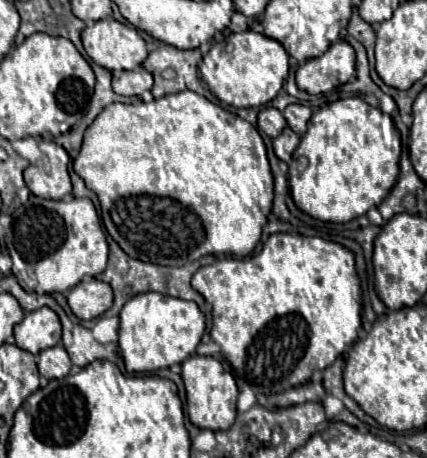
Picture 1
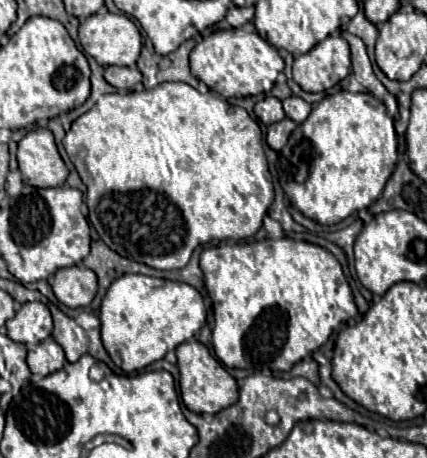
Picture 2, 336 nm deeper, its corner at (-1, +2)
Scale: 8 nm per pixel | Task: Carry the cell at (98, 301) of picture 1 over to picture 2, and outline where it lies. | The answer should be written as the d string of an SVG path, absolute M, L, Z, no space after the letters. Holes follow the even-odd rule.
M70 266L70 268L60 268L52 280L50 280L54 296L70 306L70 308L80 308L88 306L92 298L96 296L96 276L88 268L82 266Z

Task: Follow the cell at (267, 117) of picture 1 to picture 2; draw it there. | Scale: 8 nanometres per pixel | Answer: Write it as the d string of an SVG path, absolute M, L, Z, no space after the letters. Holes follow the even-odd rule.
M266 96L264 100L256 102L254 114L256 114L258 120L260 120L262 124L266 124L266 126L270 126L270 124L286 118L286 116L284 116L284 110L282 110L282 102L280 102L278 98L274 98L274 96Z

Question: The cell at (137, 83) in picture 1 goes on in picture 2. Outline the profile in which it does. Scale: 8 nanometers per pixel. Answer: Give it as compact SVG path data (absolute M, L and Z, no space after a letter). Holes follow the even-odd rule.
M106 66L104 68L104 78L108 84L120 90L132 90L140 80L142 74L138 68L122 68L122 66Z

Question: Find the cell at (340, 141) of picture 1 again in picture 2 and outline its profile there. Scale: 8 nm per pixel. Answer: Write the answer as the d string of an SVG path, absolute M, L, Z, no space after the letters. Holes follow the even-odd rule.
M340 90L340 92L336 92L336 94L330 94L330 96L322 98L322 100L312 108L310 116L308 116L302 124L298 124L296 130L290 134L290 140L288 140L286 148L282 150L282 156L280 156L280 184L282 184L282 188L284 188L284 192L286 192L288 200L290 200L290 204L294 204L304 216L308 216L308 218L314 220L314 222L320 222L320 224L328 224L328 226L330 226L330 224L338 224L340 220L348 218L352 212L358 212L358 210L370 206L370 204L382 194L384 184L386 184L386 180L390 178L390 174L392 174L392 170L394 170L394 166L396 166L396 156L398 156L398 150L396 150L394 120L388 116L386 106L384 106L380 100L376 100L372 94L368 94L368 92L354 94L354 92Z

